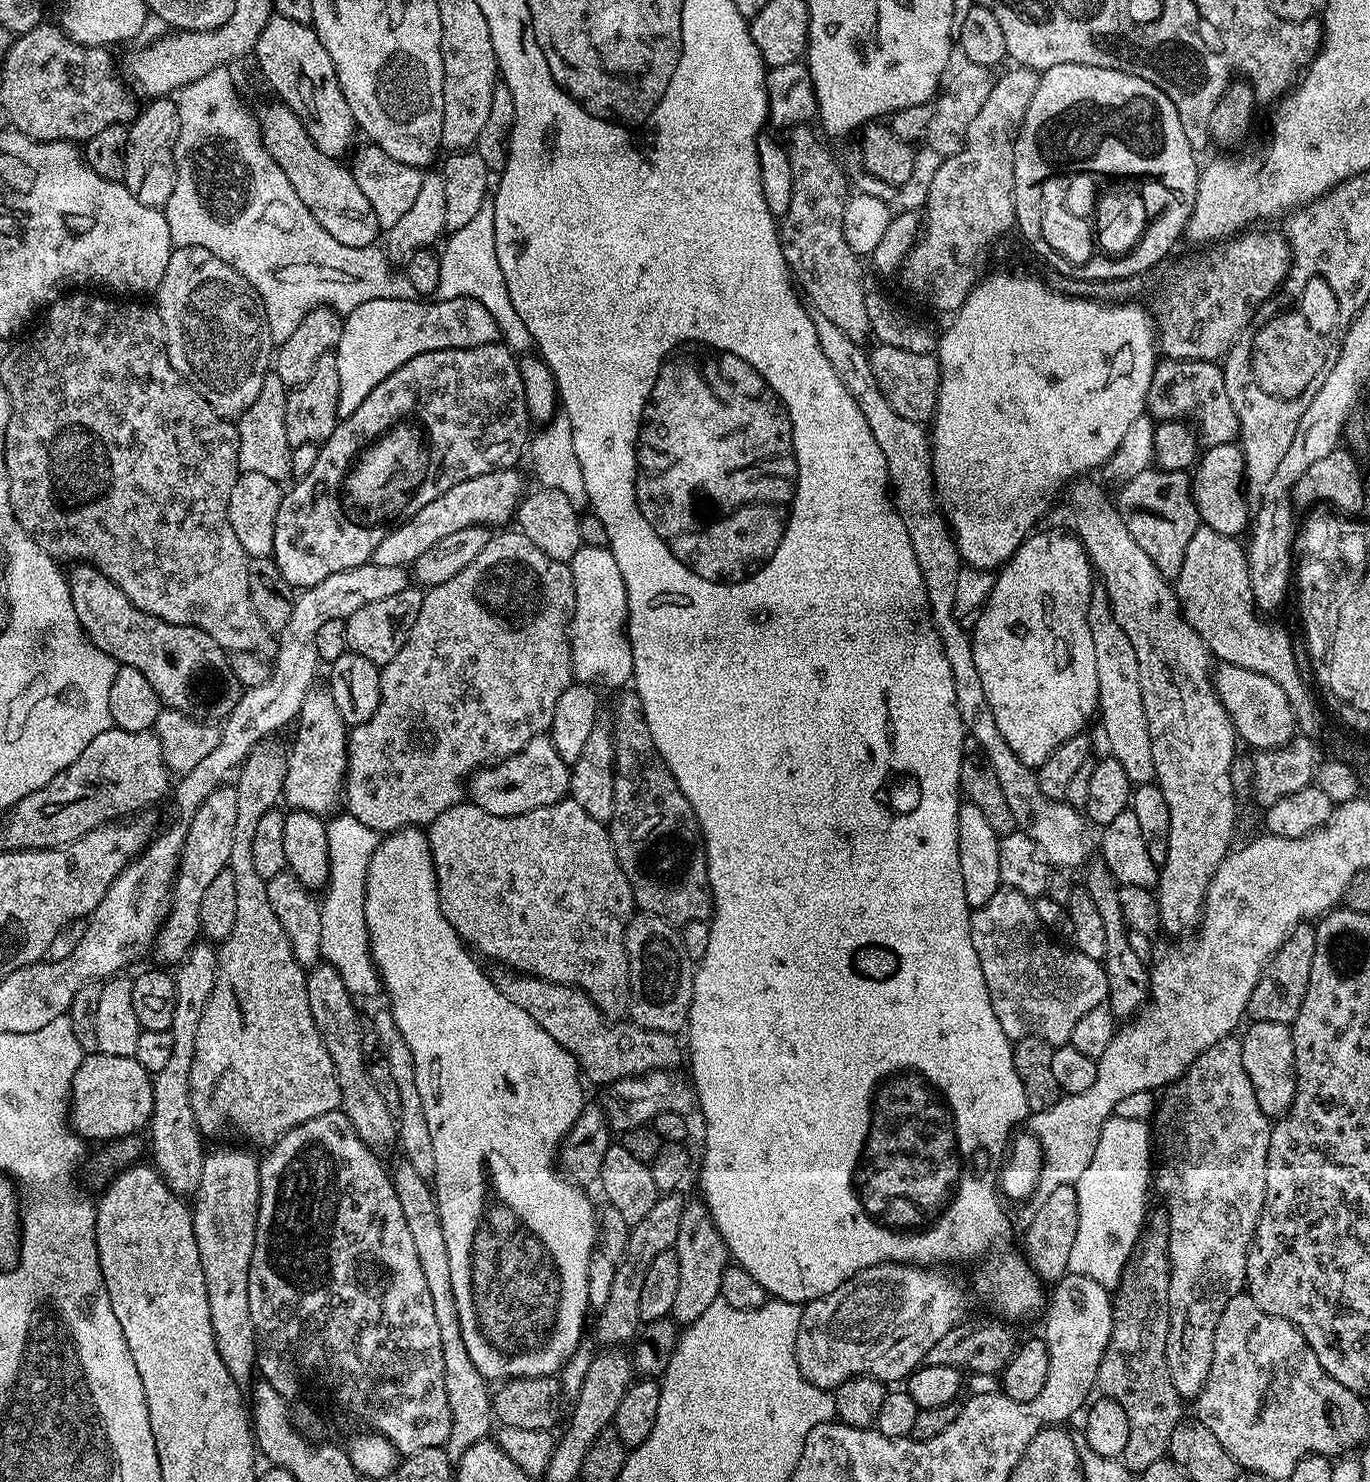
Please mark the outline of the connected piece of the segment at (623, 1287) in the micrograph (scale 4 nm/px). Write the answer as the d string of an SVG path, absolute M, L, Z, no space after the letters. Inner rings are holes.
M679 1191L661 1195L659 1200L654 1202L654 1206L651 1207L650 1214L642 1222L638 1222L630 1228L626 1254L616 1264L616 1273L614 1274L614 1282L610 1285L608 1301L606 1301L606 1306L602 1306L602 1310L595 1317L596 1336L604 1343L602 1345L624 1346L629 1342L635 1341L642 1327L642 1321L638 1314L638 1305L642 1294L642 1282L646 1278L646 1270L650 1270L650 1262L654 1262L654 1258L658 1258L658 1254L669 1251L675 1245L676 1239L678 1238L678 1226L682 1223L682 1210L686 1203L685 1197L682 1198L680 1195L681 1193Z

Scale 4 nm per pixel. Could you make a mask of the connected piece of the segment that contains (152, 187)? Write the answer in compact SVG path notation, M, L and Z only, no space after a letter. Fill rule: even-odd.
M156 98L139 109L128 128L128 145L124 159L123 185L142 202L142 206L163 209L176 181L176 143L180 133L178 106L172 98Z

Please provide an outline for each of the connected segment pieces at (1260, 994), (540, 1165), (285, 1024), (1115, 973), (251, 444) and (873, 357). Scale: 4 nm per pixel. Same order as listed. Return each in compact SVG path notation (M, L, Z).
M1308 922L1300 924L1284 939L1283 946L1269 958L1262 970L1254 986L1254 994L1250 994L1247 1015L1252 1016L1253 1021L1291 1025L1298 1018L1298 1010L1302 1010L1302 1002L1306 998L1306 986L1310 982L1310 966L1314 962L1315 949L1316 930Z
M419 827L399 828L396 832L387 833L377 843L366 874L364 913L368 927L368 948L372 952L372 960L376 963L376 971L380 973L383 991L388 991L394 1022L402 1038L406 1038L406 1046L410 1046L410 1054L414 1058L414 1074L418 1082L418 1095L422 1098L426 1126L430 1126L436 1171L430 1180L434 1185L436 1205L442 1218L442 1234L446 1234L450 1280L454 1286L454 1300L458 1306L458 1322L462 1330L462 1342L466 1342L466 1354L470 1354L474 1366L478 1366L478 1374L482 1374L489 1382L521 1376L555 1377L564 1363L575 1354L576 1347L582 1343L583 1336L580 1335L584 1332L584 1315L589 1315L590 1312L588 1271L592 1254L598 1248L597 1209L592 1209L592 1200L584 1193L587 1191L563 1175L556 1165L560 1143L584 1111L586 1103L584 1088L580 1085L580 1065L562 1045L550 1038L550 1034L546 1034L546 1030L542 1030L542 1026L538 1026L538 1022L534 1022L534 1018L530 1018L530 1014L526 1014L526 1010L522 1010L522 1006L514 1006L514 1002L510 1002L510 998L502 994L495 979L491 975L488 977L480 969L481 961L469 951L454 926L450 926L450 922L442 914L436 889L436 867L432 861L428 838Z
M268 738L252 747L250 754L244 759L238 769L240 777L234 781L234 787L238 794L238 814L234 821L234 846L230 846L230 858L228 867L234 874L235 904L238 918L234 918L234 930L219 945L216 958L216 981L214 990L202 1010L202 1022L198 1022L198 1034L194 1038L194 1058L190 1066L190 1106L194 1110L194 1122L200 1127L205 1137L211 1138L219 1134L223 1128L232 1127L234 1131L249 1136L256 1144L271 1146L277 1140L281 1140L291 1128L302 1122L310 1122L310 1118L318 1118L327 1112L335 1112L340 1108L340 1090L338 1078L334 1074L334 1062L330 1058L326 1046L322 1042L322 1034L318 1034L318 1026L314 1026L314 1014L310 1014L310 998L306 994L306 982L308 981L306 969L294 958L294 950L290 946L290 938L286 930L282 930L282 922L278 922L278 914L274 914L274 906L270 906L270 894L268 882L258 874L254 866L254 834L259 820L272 808L281 803L284 794L284 779L288 773L289 749L280 744L275 744L275 739Z
M1099 858L1093 859L1083 869L1083 872L1082 886L1088 891L1090 898L1094 898L1094 906L1098 906L1098 914L1102 918L1102 930L1106 934L1102 961L1108 983L1106 1003L1117 1018L1131 1018L1144 1007L1149 997L1150 968L1142 958L1137 958L1134 955L1134 949L1130 947L1128 925L1124 923L1122 906L1118 903L1122 888L1116 883L1114 874L1110 874L1108 867Z
M269 370L262 382L262 390L258 390L258 398L250 402L250 406L235 421L238 434L238 462L241 472L253 472L254 474L266 474L266 478L277 482L284 482L291 473L292 447L286 438L286 402L290 389L284 385L282 378L274 370Z
M877 343L876 349L871 349L868 361L874 372L876 384L882 390L886 402L894 406L902 418L907 418L916 423L927 423L935 415L937 394L940 388L939 359L935 355L913 354L910 351L899 350L898 347L889 344Z

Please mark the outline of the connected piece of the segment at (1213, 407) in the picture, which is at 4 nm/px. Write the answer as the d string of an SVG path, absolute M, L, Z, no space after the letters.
M1161 359L1150 378L1146 412L1156 422L1191 421L1205 445L1231 444L1240 434L1238 415L1226 394L1222 367L1210 360Z

